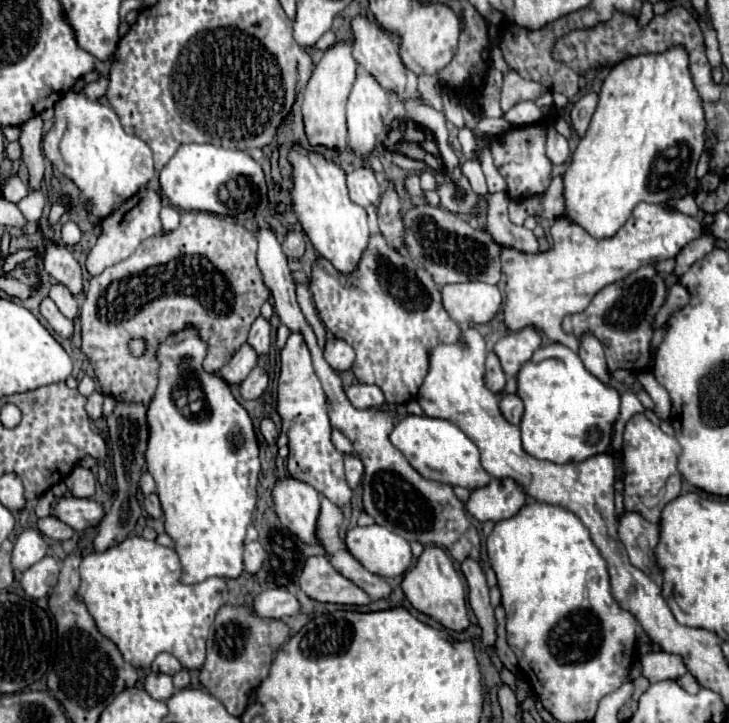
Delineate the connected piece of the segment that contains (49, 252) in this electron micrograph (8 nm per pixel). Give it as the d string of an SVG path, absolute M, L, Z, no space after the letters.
M44 237L44 251L44 271L58 283L66 285L72 291L72 295L78 295L82 291L82 273L72 253L48 237Z

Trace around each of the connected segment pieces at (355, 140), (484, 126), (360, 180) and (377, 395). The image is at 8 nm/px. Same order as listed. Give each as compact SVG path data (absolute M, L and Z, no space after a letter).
M358 71L350 99L348 99L348 145L356 157L366 157L376 147L376 137L384 129L384 117L388 113L388 95L378 81Z
M481 118L480 131L486 136L497 136L512 128L511 124L500 118Z
M358 167L348 173L348 191L350 199L360 207L376 205L380 199L380 183L370 167Z
M356 383L346 389L348 399L352 401L354 407L358 409L368 409L368 407L380 407L384 405L384 393L378 385L362 385Z

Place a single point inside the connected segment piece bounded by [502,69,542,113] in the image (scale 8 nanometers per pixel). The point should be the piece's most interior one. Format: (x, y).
(515, 89)

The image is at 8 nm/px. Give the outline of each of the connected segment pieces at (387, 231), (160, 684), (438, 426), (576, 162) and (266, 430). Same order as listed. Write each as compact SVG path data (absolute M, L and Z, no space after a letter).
M392 185L384 193L384 197L380 199L378 225L380 225L382 235L388 239L388 243L394 249L404 245L404 239L402 239L404 223L402 223L402 217L400 217L400 197L398 197L398 193L396 193L396 189Z
M150 673L150 675L146 677L144 689L148 691L150 697L160 699L160 701L166 701L168 697L174 695L172 677L170 677L170 675L164 675L164 673Z
M406 415L398 421L390 433L390 441L404 453L408 463L424 477L446 485L460 485L466 489L478 489L490 483L490 475L480 465L478 447L450 421L426 415Z
M672 47L660 55L638 55L638 57L630 57L626 61L618 63L614 69L610 69L608 77L602 83L602 89L598 95L598 107L596 107L596 113L588 127L588 133L580 139L576 151L572 153L568 169L564 173L564 207L566 207L564 217L568 217L568 221L576 221L576 225L580 225L588 235L592 235L596 239L608 239L618 233L618 229L624 225L624 221L628 221L628 217L632 215L632 209L638 203L664 205L670 199L690 193L696 187L696 163L704 151L704 127L706 127L706 121L704 121L702 101L692 83L692 77L688 71L688 53L684 47Z
M262 419L260 431L262 431L262 435L264 435L266 443L270 443L270 445L274 445L274 443L276 443L276 439L278 439L278 429L276 429L276 425L274 425L274 421L272 421L272 419Z

